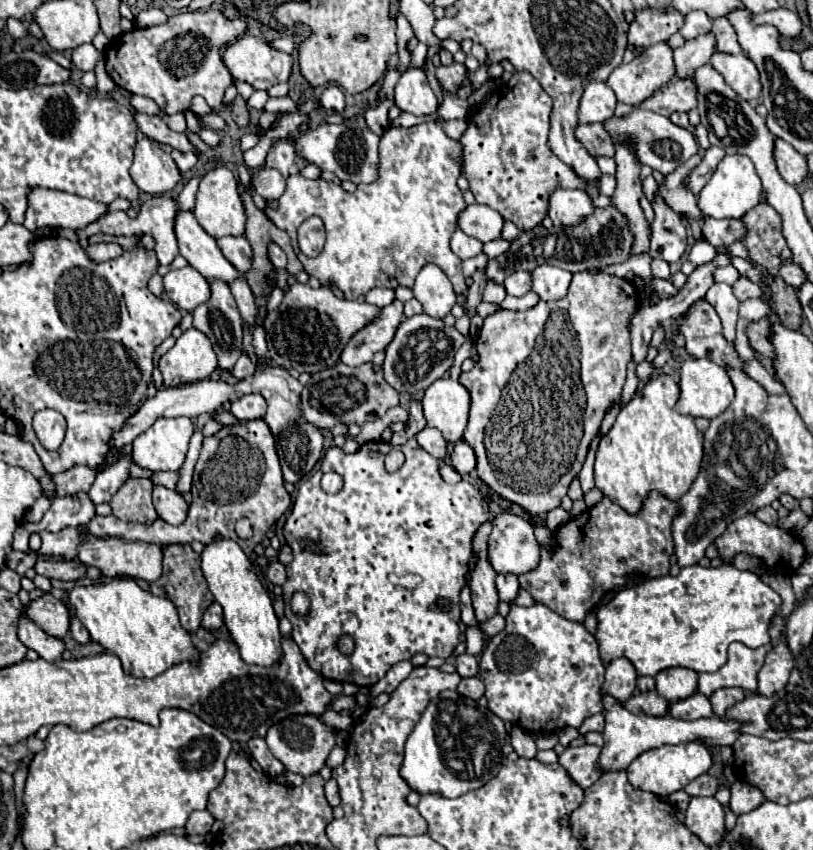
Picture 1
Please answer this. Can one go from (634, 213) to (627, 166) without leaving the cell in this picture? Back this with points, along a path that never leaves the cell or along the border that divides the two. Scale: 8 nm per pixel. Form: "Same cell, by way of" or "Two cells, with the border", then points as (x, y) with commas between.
Same cell, by way of (628, 190)

